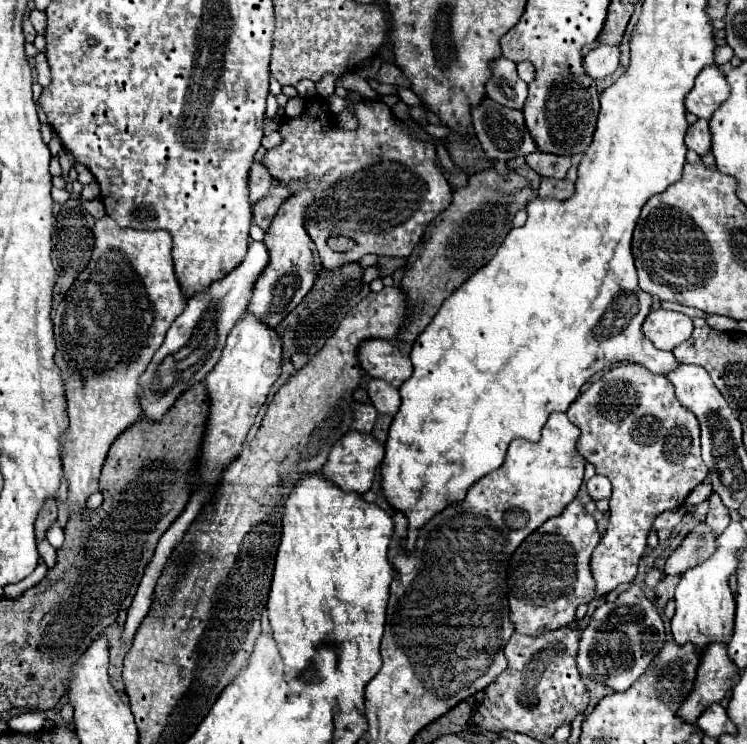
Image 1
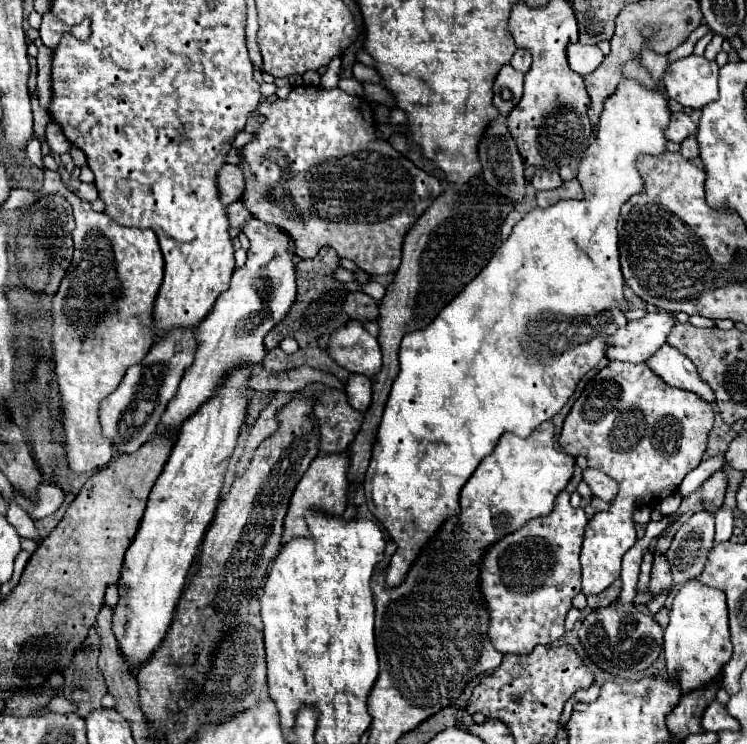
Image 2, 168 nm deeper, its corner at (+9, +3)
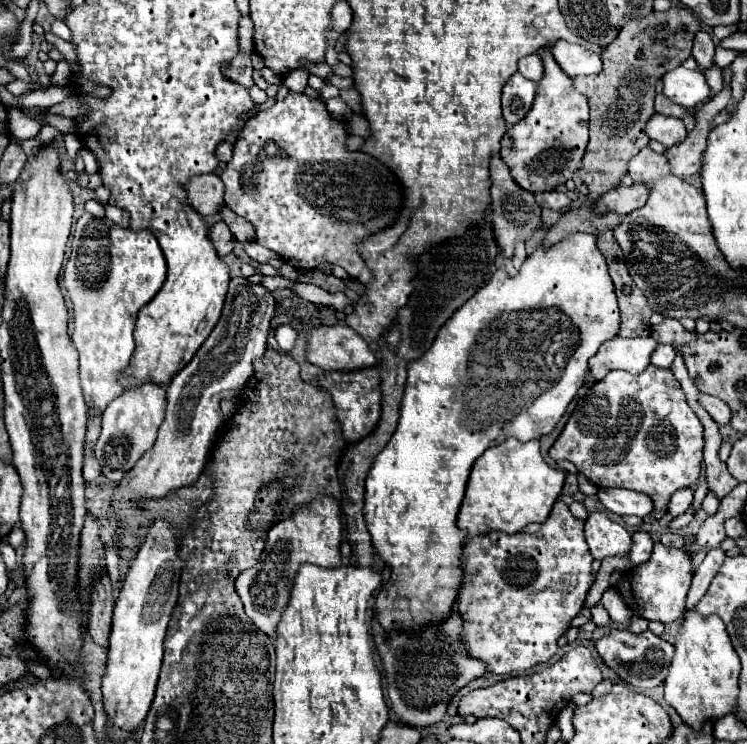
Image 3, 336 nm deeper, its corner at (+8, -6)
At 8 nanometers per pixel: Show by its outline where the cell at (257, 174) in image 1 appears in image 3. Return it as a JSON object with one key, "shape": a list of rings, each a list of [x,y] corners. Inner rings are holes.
{"shape":[[[203,174],[191,178],[187,184],[187,192],[189,204],[203,216],[219,214],[221,206],[225,204],[225,184],[217,174]]]}

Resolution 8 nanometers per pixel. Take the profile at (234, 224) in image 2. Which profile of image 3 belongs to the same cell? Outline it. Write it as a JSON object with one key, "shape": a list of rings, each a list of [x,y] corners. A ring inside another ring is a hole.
{"shape":[[[223,220],[211,226],[211,240],[213,240],[219,256],[225,256],[225,254],[233,252],[233,244],[235,244],[233,234],[231,234],[229,226]]]}

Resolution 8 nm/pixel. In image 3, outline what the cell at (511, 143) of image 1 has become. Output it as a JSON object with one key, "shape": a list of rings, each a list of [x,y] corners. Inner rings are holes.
{"shape":[[[493,154],[491,158],[491,208],[493,208],[493,230],[497,236],[497,242],[505,256],[513,256],[515,240],[527,240],[535,228],[541,226],[541,208],[537,206],[533,194],[527,190],[521,190],[517,182],[513,182],[513,176],[509,174],[509,166],[499,158],[499,154]]]}

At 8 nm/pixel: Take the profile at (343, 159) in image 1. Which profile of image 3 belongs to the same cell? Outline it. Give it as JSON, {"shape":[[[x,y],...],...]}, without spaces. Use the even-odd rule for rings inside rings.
{"shape":[[[289,92],[285,100],[277,100],[271,108],[257,112],[245,122],[221,180],[225,184],[225,204],[255,226],[255,240],[261,246],[277,252],[287,264],[299,270],[337,264],[343,266],[351,278],[369,284],[373,272],[365,266],[359,244],[395,224],[405,204],[405,192],[401,180],[389,166],[367,152],[347,150],[349,136],[347,124],[331,118],[321,100]]]}

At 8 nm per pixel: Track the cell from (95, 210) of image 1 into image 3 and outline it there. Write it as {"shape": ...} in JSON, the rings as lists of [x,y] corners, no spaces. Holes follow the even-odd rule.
{"shape":[[[105,206],[105,218],[109,218],[111,222],[127,228],[129,226],[129,214],[121,208],[113,208],[113,206]]]}

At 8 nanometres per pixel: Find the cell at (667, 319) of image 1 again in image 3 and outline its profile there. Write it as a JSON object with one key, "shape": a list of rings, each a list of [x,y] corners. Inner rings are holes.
{"shape":[[[653,336],[645,338],[621,338],[607,340],[597,354],[589,360],[589,370],[595,380],[601,380],[611,370],[625,370],[629,374],[641,374],[651,364],[651,354],[659,342]]]}

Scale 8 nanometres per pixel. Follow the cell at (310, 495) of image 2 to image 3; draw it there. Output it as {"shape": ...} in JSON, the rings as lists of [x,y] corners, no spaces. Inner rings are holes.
{"shape":[[[315,496],[313,502],[295,506],[289,518],[277,522],[269,534],[265,550],[261,552],[259,562],[245,570],[237,582],[235,590],[245,606],[247,616],[255,622],[255,626],[269,636],[275,636],[275,628],[279,624],[281,612],[287,606],[291,580],[303,562],[311,562],[325,568],[335,568],[341,564],[339,554],[341,544],[341,504],[337,498]]]}

